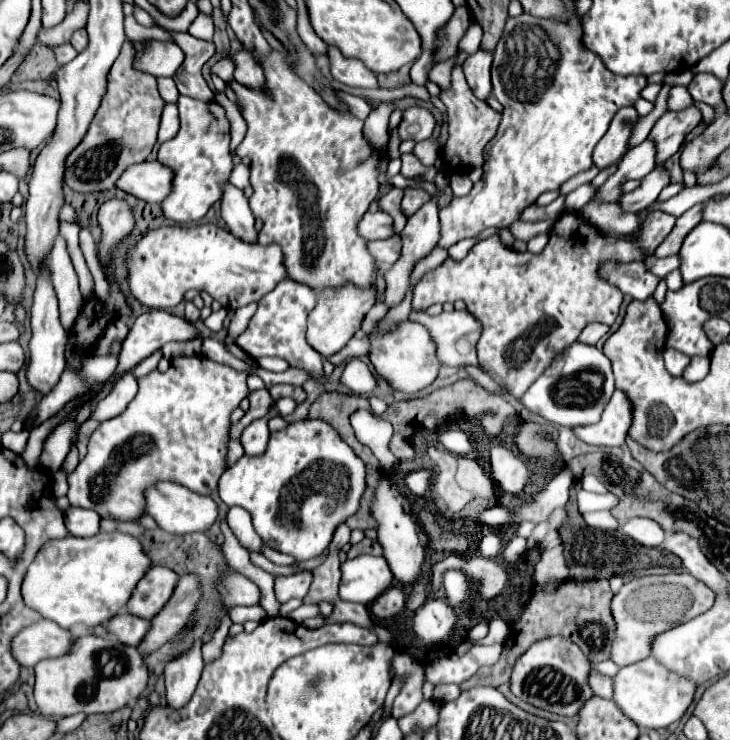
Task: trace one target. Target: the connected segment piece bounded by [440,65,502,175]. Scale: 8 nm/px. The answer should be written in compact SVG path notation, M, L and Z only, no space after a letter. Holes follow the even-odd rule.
M454 65L452 67L452 85L450 89L440 93L440 99L444 101L444 105L448 107L448 139L440 151L444 167L442 171L452 175L456 171L470 171L474 167L482 167L484 165L484 147L488 145L488 141L496 135L498 125L500 125L500 113L494 111L488 103L480 101L474 97L472 89L468 87L462 67ZM458 157L460 163L458 165L450 165L450 159Z

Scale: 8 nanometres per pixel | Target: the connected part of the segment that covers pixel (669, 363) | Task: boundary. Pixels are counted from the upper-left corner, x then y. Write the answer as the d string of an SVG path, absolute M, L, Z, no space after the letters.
M668 347L664 351L664 363L666 363L666 369L668 369L670 375L680 377L684 373L684 369L690 365L690 357L676 351L676 349L672 349L672 347Z

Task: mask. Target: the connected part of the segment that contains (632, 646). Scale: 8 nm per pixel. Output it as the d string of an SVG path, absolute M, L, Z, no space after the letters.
M688 573L662 575L662 577L652 575L652 577L640 577L630 583L624 583L624 587L612 599L612 613L616 619L612 661L620 667L626 667L648 657L652 651L650 643L658 635L708 611L708 607L712 607L712 591Z

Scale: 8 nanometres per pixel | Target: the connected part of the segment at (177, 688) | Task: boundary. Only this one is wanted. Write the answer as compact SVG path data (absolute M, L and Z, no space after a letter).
M194 645L188 653L166 665L166 703L170 709L180 709L190 701L202 669L200 645Z

